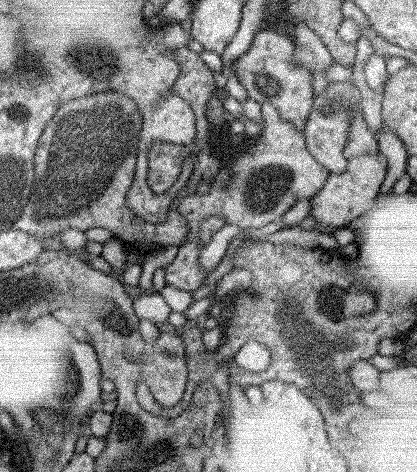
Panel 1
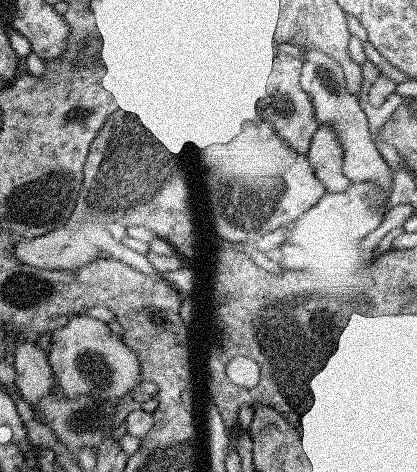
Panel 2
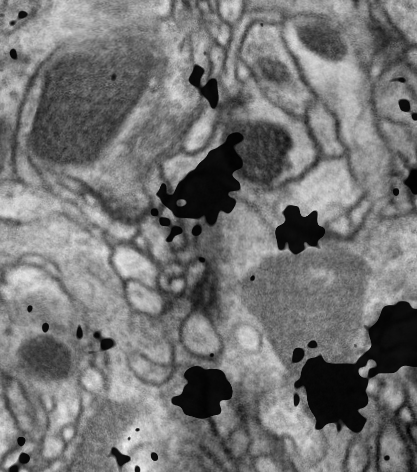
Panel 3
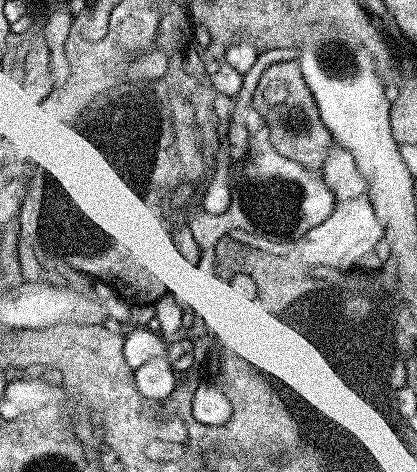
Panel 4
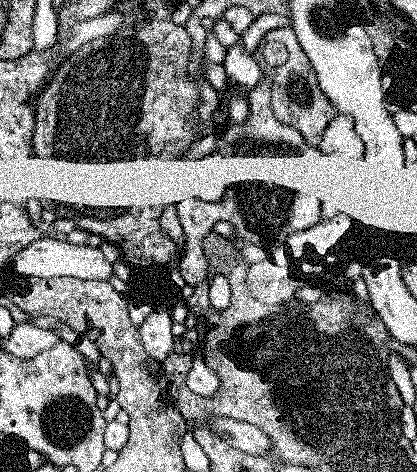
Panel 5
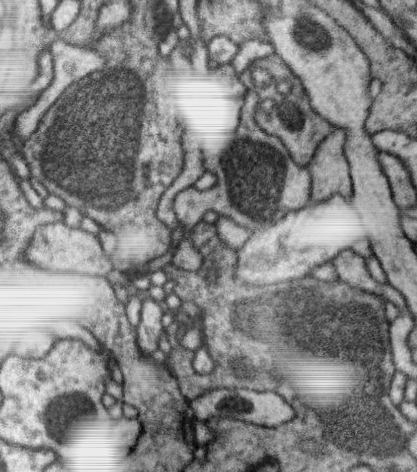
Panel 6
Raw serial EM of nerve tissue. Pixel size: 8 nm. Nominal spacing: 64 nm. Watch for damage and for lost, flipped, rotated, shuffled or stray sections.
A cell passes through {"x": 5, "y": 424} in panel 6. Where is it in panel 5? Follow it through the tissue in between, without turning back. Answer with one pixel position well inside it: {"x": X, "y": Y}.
{"x": 53, "y": 404}

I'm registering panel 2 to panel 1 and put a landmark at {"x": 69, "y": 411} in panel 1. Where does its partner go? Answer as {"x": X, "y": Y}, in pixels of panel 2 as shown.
{"x": 101, "y": 411}

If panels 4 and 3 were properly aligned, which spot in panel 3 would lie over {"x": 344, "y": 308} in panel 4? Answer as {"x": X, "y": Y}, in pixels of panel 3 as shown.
{"x": 308, "y": 278}

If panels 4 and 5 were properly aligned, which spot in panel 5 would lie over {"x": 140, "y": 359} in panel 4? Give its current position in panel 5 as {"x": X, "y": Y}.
{"x": 142, "y": 315}

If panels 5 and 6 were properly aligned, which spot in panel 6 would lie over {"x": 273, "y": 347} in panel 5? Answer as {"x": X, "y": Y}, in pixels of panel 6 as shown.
{"x": 278, "y": 318}

